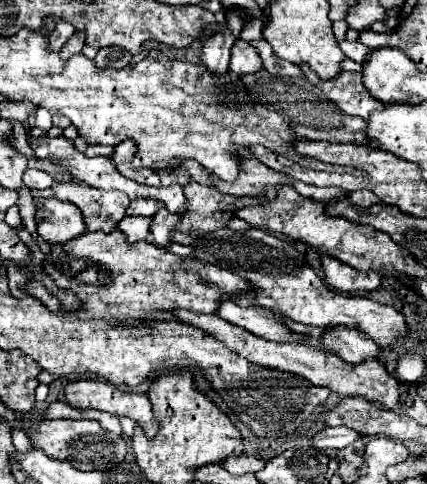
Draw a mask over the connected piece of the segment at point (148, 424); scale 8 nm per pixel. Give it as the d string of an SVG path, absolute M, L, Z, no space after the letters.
M77 379L65 387L65 397L67 403L77 409L99 409L111 415L127 415L143 427L147 437L153 437L159 429L147 395L123 391L109 381Z

